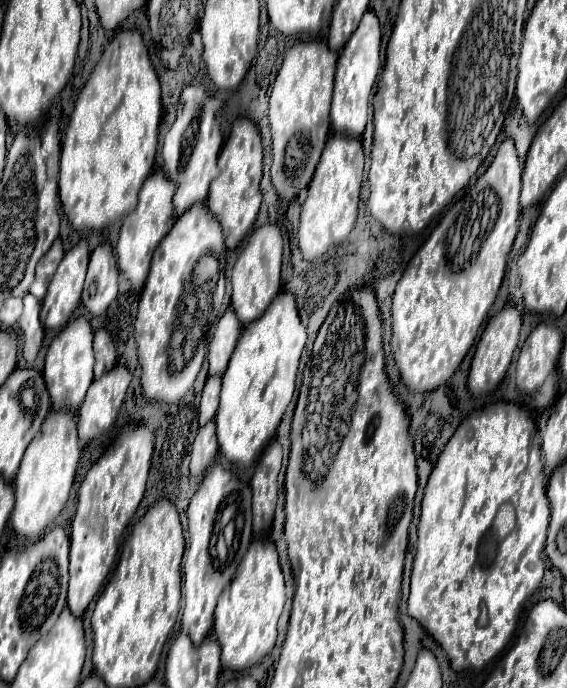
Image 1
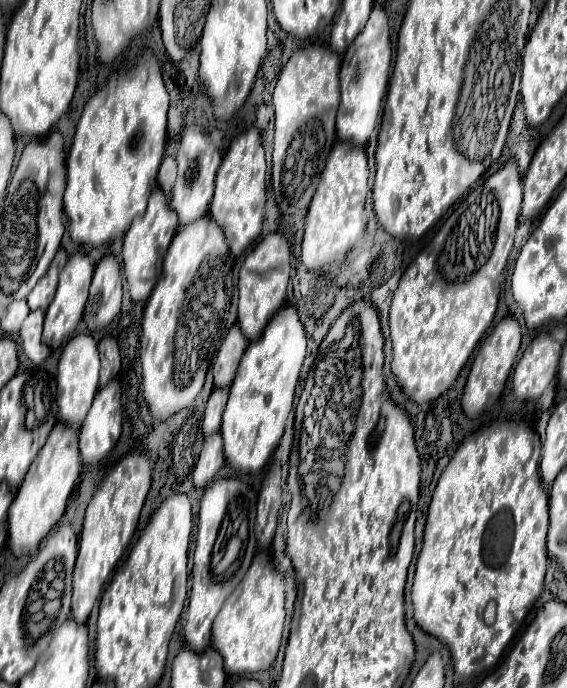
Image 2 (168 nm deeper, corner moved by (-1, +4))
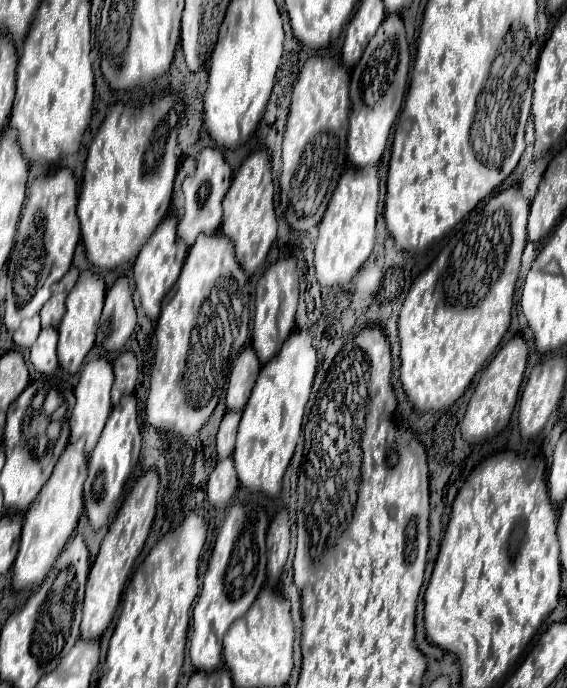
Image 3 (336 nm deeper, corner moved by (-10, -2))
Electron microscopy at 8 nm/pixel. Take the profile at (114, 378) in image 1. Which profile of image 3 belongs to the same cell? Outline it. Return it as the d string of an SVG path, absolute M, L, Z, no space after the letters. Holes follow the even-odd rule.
M122 396L120 404L116 404L108 416L106 428L102 430L102 436L98 444L94 446L94 452L90 454L88 460L88 478L84 484L84 506L88 512L88 520L94 530L104 526L108 518L114 514L116 504L122 496L124 484L132 474L132 464L138 462L140 456L140 428L138 428L138 408L136 408L136 398Z

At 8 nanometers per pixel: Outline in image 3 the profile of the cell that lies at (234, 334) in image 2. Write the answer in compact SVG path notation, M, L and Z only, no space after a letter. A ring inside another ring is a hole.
M254 348L242 350L240 356L234 360L234 368L232 368L230 380L228 380L228 390L226 390L228 410L242 412L242 408L246 406L246 400L250 398L258 372L260 372L260 360L258 360Z

